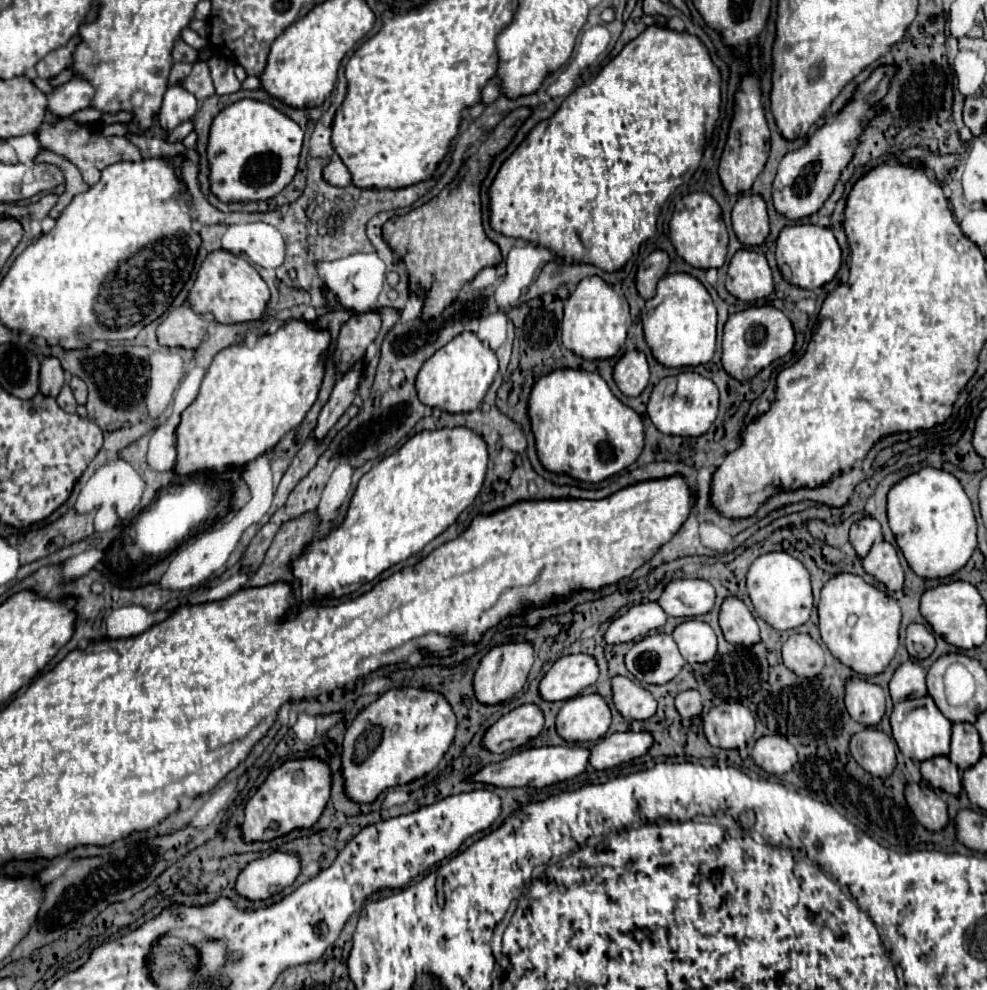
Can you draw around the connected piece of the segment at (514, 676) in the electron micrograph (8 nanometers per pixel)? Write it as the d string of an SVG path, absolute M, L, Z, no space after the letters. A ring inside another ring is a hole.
M508 642L508 644L500 644L496 648L492 648L480 662L476 676L474 676L474 694L476 700L482 704L500 704L508 698L512 698L516 692L522 690L528 672L532 668L534 662L534 654L532 654L532 646L530 642Z

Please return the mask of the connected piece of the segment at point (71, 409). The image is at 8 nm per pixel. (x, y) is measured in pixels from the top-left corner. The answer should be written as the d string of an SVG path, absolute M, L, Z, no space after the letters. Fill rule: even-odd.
M64 384L64 388L62 388L62 392L60 392L60 396L56 398L56 402L58 402L58 406L64 410L64 412L68 412L68 414L76 414L76 400L74 400L74 394L72 394L72 390L68 388L68 384Z

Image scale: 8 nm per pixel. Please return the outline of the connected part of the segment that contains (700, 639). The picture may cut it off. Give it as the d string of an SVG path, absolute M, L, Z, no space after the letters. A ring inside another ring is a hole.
M686 620L672 632L680 654L686 662L710 662L716 656L718 644L714 630L702 620Z

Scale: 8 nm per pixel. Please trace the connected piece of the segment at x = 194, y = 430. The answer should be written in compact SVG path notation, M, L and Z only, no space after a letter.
M290 320L286 322L284 326L278 328L276 334L266 334L266 336L260 336L256 346L254 348L248 348L246 344L234 344L234 346L228 346L224 348L222 352L216 354L216 358L212 360L204 380L202 380L202 386L200 386L200 392L196 396L196 400L182 412L180 416L180 424L176 426L176 464L174 464L174 472L180 474L180 476L186 476L186 474L194 474L194 472L202 472L202 470L210 470L210 472L224 472L226 468L242 468L246 466L248 462L252 462L254 458L262 456L264 452L272 450L290 430L294 430L306 416L306 412L312 408L312 404L316 402L316 396L318 396L318 390L320 390L320 384L322 384L322 378L324 378L324 356L328 352L328 346L330 346L330 334L326 330L316 330L314 326L302 322L302 320Z

